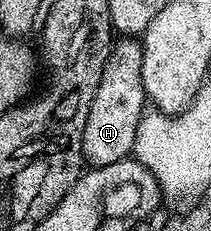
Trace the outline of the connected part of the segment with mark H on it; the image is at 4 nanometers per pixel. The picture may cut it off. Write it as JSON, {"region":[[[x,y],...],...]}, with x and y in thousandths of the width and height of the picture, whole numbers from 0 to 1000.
{"region":[[[569,165],[531,195],[531,229],[483,312],[483,355],[464,355],[464,407],[445,407],[445,442],[427,459],[427,494],[408,511],[408,545],[389,597],[389,649],[403,697],[422,714],[517,710],[592,688],[626,658],[645,610],[645,567],[664,541],[664,506],[692,481],[692,420],[673,355],[673,268],[682,199],[645,165]]]}

